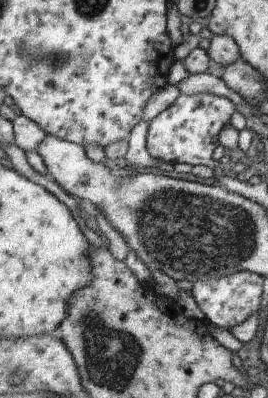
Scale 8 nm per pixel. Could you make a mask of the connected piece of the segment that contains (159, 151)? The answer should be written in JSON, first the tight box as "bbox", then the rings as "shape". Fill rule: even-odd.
{"bbox":[146,94,235,169],"shape":[[[212,94],[184,95],[150,121],[150,130],[146,138],[146,149],[152,159],[170,163],[191,163],[207,165],[210,169],[223,167],[214,160],[212,153],[218,143],[218,134],[235,112],[235,104],[229,99],[219,98]]]}

